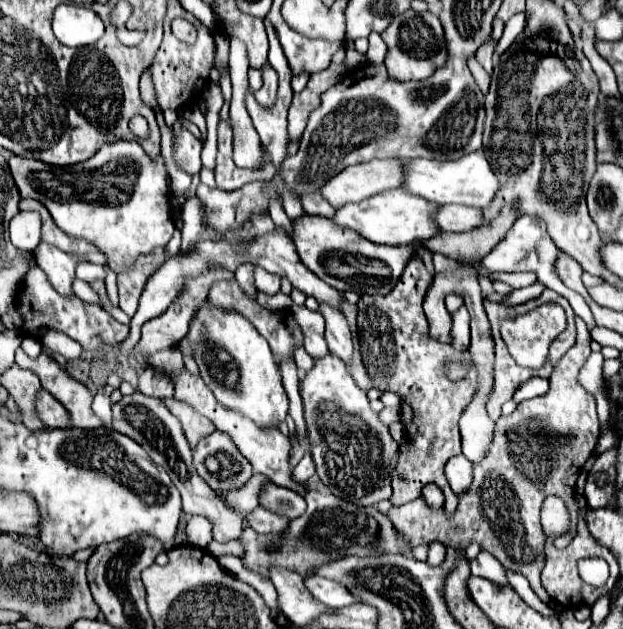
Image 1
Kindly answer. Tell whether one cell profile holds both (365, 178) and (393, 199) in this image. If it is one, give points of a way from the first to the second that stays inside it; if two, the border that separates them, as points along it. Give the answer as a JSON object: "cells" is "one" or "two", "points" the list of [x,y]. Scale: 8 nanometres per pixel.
{"cells":"two","points":[[336,209],[342,208],[345,204],[361,202],[361,200],[370,198],[375,194],[401,187]]}

